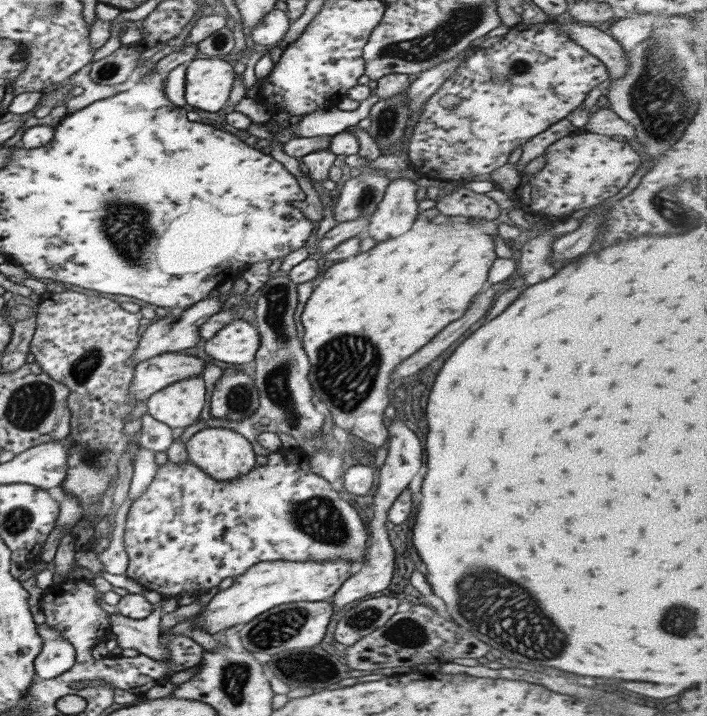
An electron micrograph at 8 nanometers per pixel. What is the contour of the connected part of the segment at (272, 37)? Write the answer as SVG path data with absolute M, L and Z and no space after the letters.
M274 7L263 20L251 31L251 38L255 44L264 45L268 49L276 46L289 30L290 20L284 10Z

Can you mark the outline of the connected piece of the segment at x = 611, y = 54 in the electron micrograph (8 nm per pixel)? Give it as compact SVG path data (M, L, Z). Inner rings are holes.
M576 21L574 24L557 23L557 26L607 66L612 83L623 80L627 76L630 61L626 57L623 46L611 34L601 32L591 25L586 26L584 24L584 26L580 26Z

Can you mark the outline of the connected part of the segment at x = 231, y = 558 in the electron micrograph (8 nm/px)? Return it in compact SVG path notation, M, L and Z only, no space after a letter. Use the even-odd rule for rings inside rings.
M298 446L293 448L282 448L278 451L265 453L260 456L259 462L242 478L236 480L214 480L208 474L202 472L198 466L194 466L190 460L186 460L184 464L172 464L170 460L164 465L157 465L156 476L150 482L150 486L144 495L132 504L126 518L126 529L124 531L124 548L127 553L129 564L127 566L126 576L132 578L143 586L146 590L156 590L163 596L172 596L177 598L182 592L190 592L195 597L199 597L208 592L213 586L218 586L224 578L236 578L244 574L251 566L259 562L270 561L292 561L292 562L322 562L322 560L336 560L342 558L348 564L360 564L364 557L367 556L366 542L368 535L364 531L365 526L358 512L352 507L346 496L340 492L336 492L332 488L332 484L322 476L314 474L309 465L311 455Z

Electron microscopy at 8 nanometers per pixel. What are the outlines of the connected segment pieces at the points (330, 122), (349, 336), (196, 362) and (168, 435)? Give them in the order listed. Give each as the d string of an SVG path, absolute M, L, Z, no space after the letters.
M376 94L360 102L359 107L354 111L340 110L338 107L330 110L316 110L302 114L301 119L295 124L293 131L298 137L315 137L338 134L350 126L357 125L360 120L368 117L371 106L380 98Z
M417 218L408 232L382 240L367 252L328 264L321 273L320 284L304 306L300 319L304 327L302 348L310 358L308 380L314 395L329 408L336 426L374 445L375 452L389 443L384 410L390 404L388 386L392 382L392 372L448 324L464 316L470 300L482 290L490 267L497 259L494 239L500 236L498 224L494 220L476 219Z
M164 353L138 363L130 393L134 393L136 404L148 400L150 395L184 378L204 376L206 362L195 355Z
M148 413L142 415L140 419L142 421L142 433L138 440L139 446L152 450L154 454L167 452L177 436L177 432Z

